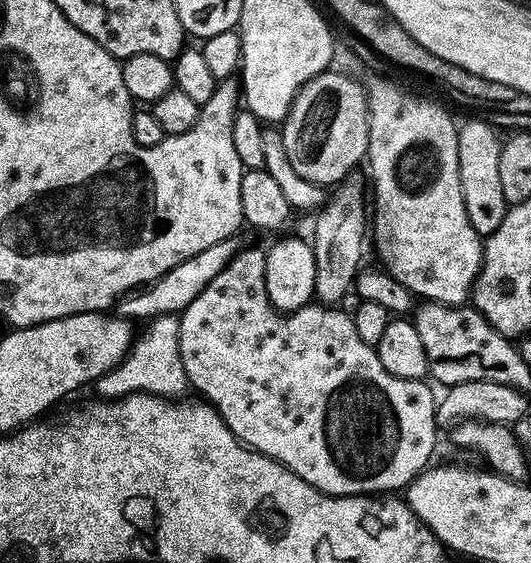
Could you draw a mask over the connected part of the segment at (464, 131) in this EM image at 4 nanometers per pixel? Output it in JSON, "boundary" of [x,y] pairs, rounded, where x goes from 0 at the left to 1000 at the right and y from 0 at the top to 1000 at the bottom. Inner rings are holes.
{"boundary":[[[868,217],[861,233],[861,254],[864,256],[864,320],[872,327],[872,362],[879,362],[879,385],[887,389],[887,405],[908,419],[919,419],[947,398],[947,384],[955,371],[955,361],[947,348],[947,332],[940,321],[940,270],[945,247],[913,217]]]}

